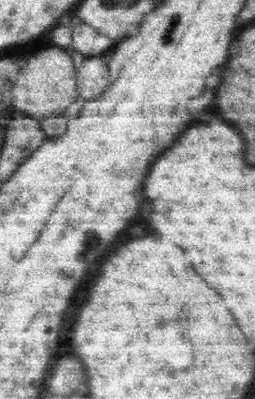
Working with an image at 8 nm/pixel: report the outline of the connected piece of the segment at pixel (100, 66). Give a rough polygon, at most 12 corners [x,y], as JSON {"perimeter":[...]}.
{"perimeter":[[108,53],[84,57],[79,96],[97,98],[109,84]]}

